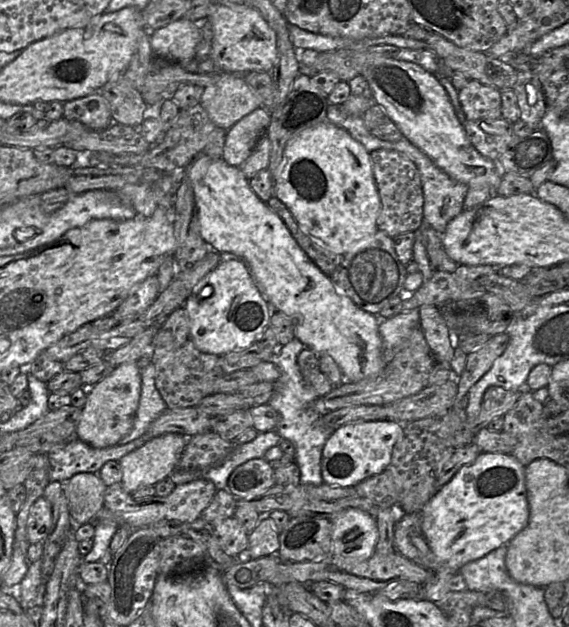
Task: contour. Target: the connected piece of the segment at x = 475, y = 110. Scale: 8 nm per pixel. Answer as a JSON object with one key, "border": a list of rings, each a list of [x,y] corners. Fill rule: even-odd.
{"border":[[[476,80],[458,91],[463,113],[468,120],[497,119],[501,117],[501,93],[498,89]]]}

